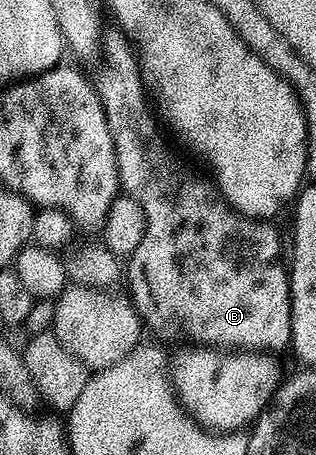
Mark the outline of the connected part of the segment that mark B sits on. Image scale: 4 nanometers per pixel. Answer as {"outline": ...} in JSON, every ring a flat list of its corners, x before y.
{"outline":[[119,29,105,30,102,35,102,59,108,66,108,72,104,79,96,79,94,86,98,97,102,101,102,109,106,113,106,125,110,125,110,137,114,141,114,153,118,165,118,177,123,194,134,197,138,205,142,205,142,213,146,213,146,237,142,237,142,245,134,249,126,263,127,290,136,311,140,314,143,326,153,331,155,338,160,341,169,339,176,345,203,345,217,349,243,349,245,351,262,351,265,353,280,353,283,347,287,348,292,342,292,285,290,282,290,271,286,266,286,259,280,256,280,235,272,228,271,222,262,219,251,219,232,210,224,196,220,194,220,188,216,186,211,178,203,179,196,171,191,171,174,152,168,148,164,135,160,132,161,124,150,106,150,96,145,88,144,79,140,76,140,65,138,56,129,43,124,32]]}

